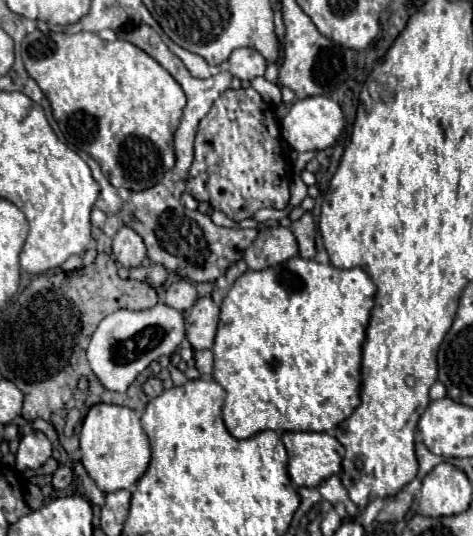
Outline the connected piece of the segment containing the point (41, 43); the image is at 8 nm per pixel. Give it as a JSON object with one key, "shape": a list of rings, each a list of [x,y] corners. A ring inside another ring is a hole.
{"shape":[[[20,16],[26,38],[22,38],[22,60],[28,74],[38,82],[42,92],[52,104],[54,118],[60,126],[60,132],[68,140],[68,144],[76,146],[90,154],[108,176],[114,188],[126,188],[132,192],[140,192],[144,188],[152,188],[162,180],[162,176],[174,168],[176,154],[174,154],[174,132],[180,124],[182,110],[186,106],[186,96],[182,86],[172,78],[172,74],[162,68],[152,56],[148,56],[138,46],[120,38],[122,34],[134,30],[146,22],[128,22],[116,30],[102,30],[102,32],[78,32],[78,34],[64,34],[64,32],[50,32],[42,34],[33,23]]]}

